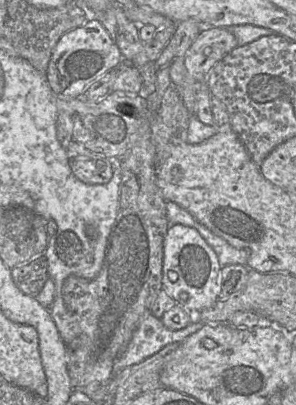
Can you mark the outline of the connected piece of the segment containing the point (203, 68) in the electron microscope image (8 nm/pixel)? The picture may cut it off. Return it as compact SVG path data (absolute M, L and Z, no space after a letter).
M212 27L198 34L183 57L184 66L195 81L205 83L215 64L237 46L229 29Z

